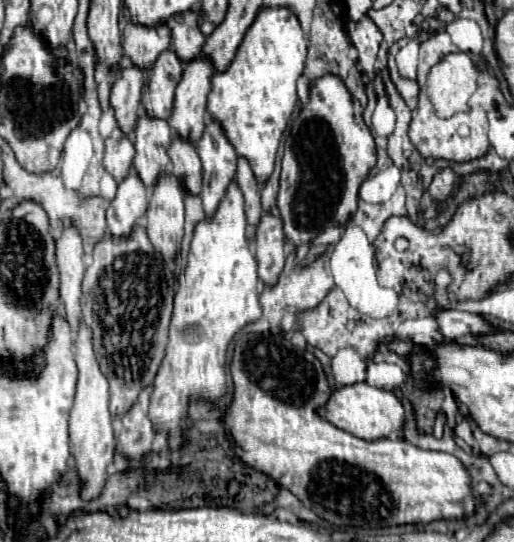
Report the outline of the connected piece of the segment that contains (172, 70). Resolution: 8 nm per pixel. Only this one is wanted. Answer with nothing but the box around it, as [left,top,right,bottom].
[142,51,183,119]

